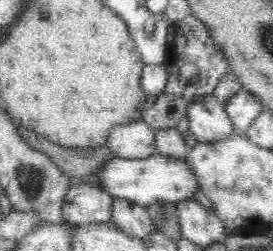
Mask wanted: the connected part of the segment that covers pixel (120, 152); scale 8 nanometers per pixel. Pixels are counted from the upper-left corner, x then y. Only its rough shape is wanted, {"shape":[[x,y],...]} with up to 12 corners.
{"shape":[[142,119],[118,124],[104,146],[118,158],[157,154],[155,132]]}

